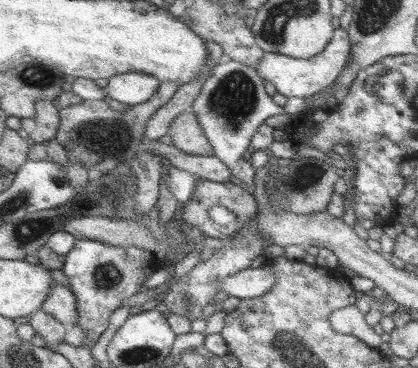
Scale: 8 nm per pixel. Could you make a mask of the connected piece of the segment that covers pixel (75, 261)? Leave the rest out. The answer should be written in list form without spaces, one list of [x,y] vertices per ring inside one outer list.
[[[93,239],[77,240],[65,255],[62,271],[71,285],[70,291],[77,301],[77,327],[83,328],[83,346],[92,349],[109,325],[111,314],[121,308],[124,299],[139,292],[139,287],[157,268],[156,256],[143,248],[101,243]]]

